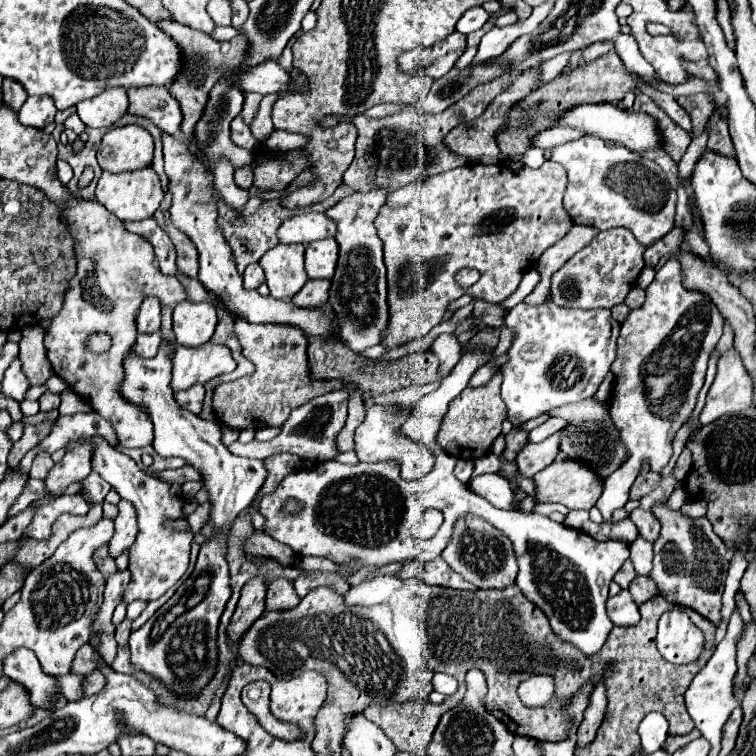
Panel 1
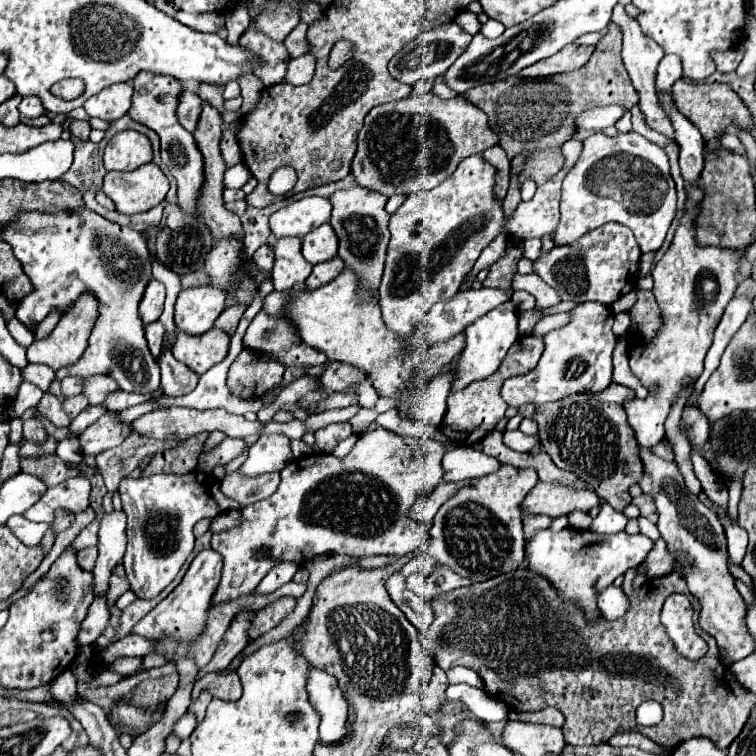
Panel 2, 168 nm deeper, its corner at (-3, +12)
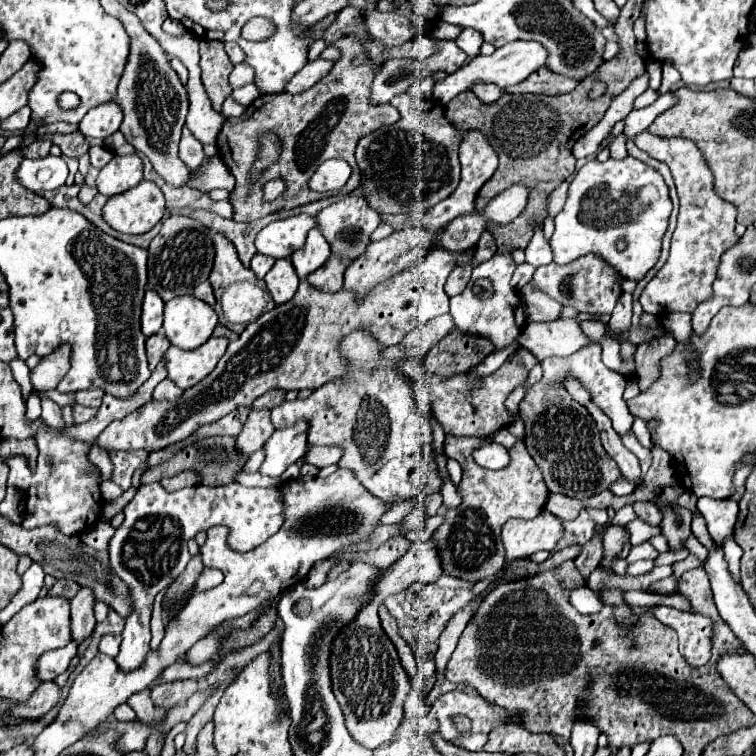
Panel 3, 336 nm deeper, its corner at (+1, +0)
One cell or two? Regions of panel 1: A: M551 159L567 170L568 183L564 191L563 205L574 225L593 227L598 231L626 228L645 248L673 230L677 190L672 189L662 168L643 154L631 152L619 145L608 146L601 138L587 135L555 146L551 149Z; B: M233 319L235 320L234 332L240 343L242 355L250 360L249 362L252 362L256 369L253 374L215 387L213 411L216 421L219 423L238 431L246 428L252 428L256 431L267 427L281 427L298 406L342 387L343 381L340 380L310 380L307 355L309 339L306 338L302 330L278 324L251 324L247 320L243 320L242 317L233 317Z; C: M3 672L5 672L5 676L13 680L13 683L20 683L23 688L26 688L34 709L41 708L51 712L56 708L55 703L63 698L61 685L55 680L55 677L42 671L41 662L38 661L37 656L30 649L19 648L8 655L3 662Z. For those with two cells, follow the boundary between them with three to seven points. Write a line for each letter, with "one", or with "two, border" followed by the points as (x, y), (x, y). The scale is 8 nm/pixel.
A: one
B: one
C: one

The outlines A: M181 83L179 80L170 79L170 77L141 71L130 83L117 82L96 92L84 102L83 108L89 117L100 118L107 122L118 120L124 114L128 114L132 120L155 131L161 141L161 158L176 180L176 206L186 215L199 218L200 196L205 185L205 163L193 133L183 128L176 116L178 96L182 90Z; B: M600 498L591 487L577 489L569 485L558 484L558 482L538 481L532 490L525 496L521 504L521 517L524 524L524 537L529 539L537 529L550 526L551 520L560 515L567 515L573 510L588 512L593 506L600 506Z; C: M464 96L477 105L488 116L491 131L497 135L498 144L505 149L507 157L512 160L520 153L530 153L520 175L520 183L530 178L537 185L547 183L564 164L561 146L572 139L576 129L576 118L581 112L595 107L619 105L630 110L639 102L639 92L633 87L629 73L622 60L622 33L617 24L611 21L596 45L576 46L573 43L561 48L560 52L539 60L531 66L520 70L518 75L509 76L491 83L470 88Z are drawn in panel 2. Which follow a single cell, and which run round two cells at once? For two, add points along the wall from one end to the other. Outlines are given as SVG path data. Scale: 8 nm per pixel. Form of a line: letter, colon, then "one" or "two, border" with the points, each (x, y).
A: two, border (131, 82), (133, 92), (127, 113)
B: two, border (521, 510), (545, 513), (551, 519)
C: two, border (594, 45), (592, 53), (583, 65), (571, 71), (536, 78), (524, 77), (518, 74)

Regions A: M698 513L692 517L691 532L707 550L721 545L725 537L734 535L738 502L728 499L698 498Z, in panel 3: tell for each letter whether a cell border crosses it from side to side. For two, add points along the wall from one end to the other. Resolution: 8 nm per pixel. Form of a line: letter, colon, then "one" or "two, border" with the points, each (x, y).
A: two, border (698, 512), (704, 519), (708, 534), (715, 542)

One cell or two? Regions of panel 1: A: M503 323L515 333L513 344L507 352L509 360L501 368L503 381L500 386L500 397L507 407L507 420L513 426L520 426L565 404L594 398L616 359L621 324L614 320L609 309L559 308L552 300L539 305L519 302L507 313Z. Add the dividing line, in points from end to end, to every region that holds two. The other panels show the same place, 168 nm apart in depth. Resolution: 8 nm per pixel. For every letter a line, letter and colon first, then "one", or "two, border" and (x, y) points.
A: one

